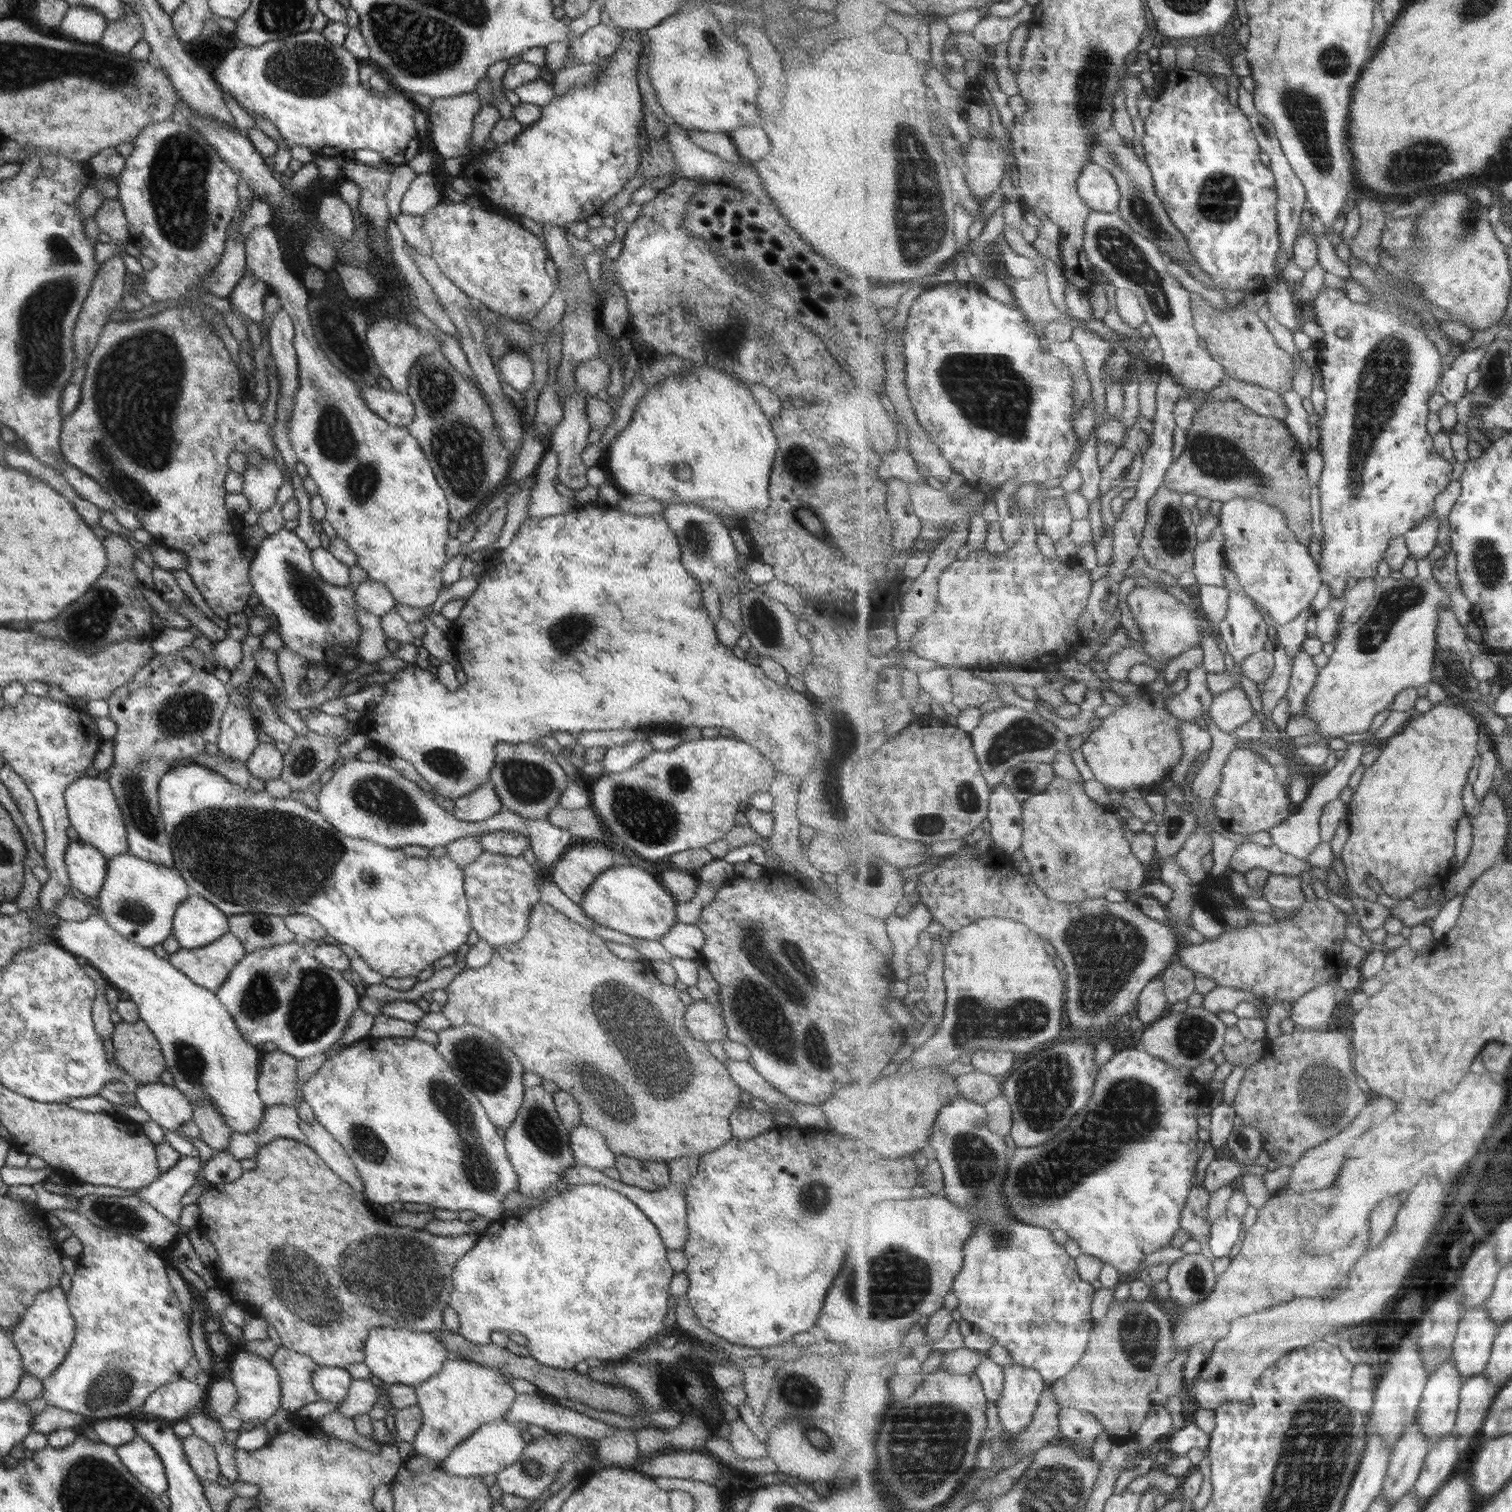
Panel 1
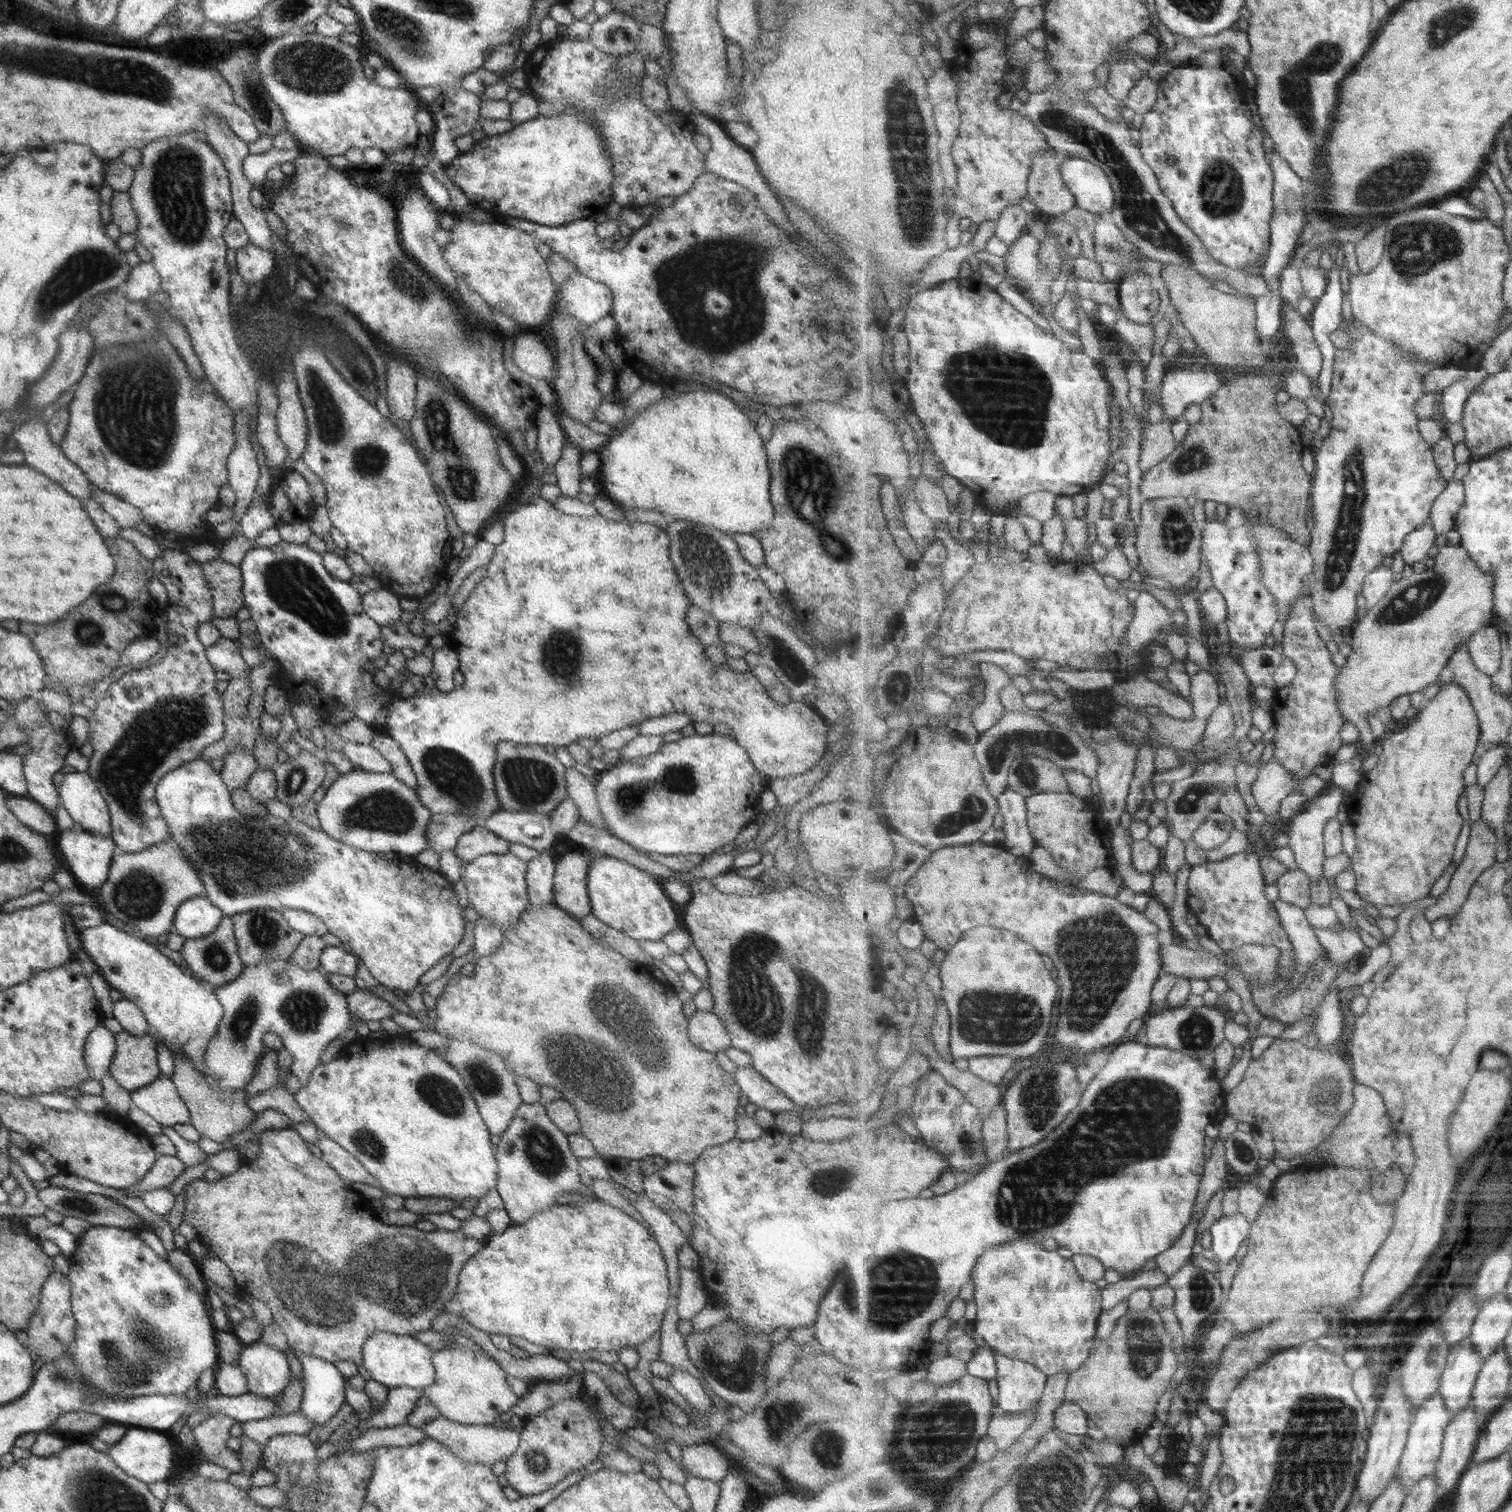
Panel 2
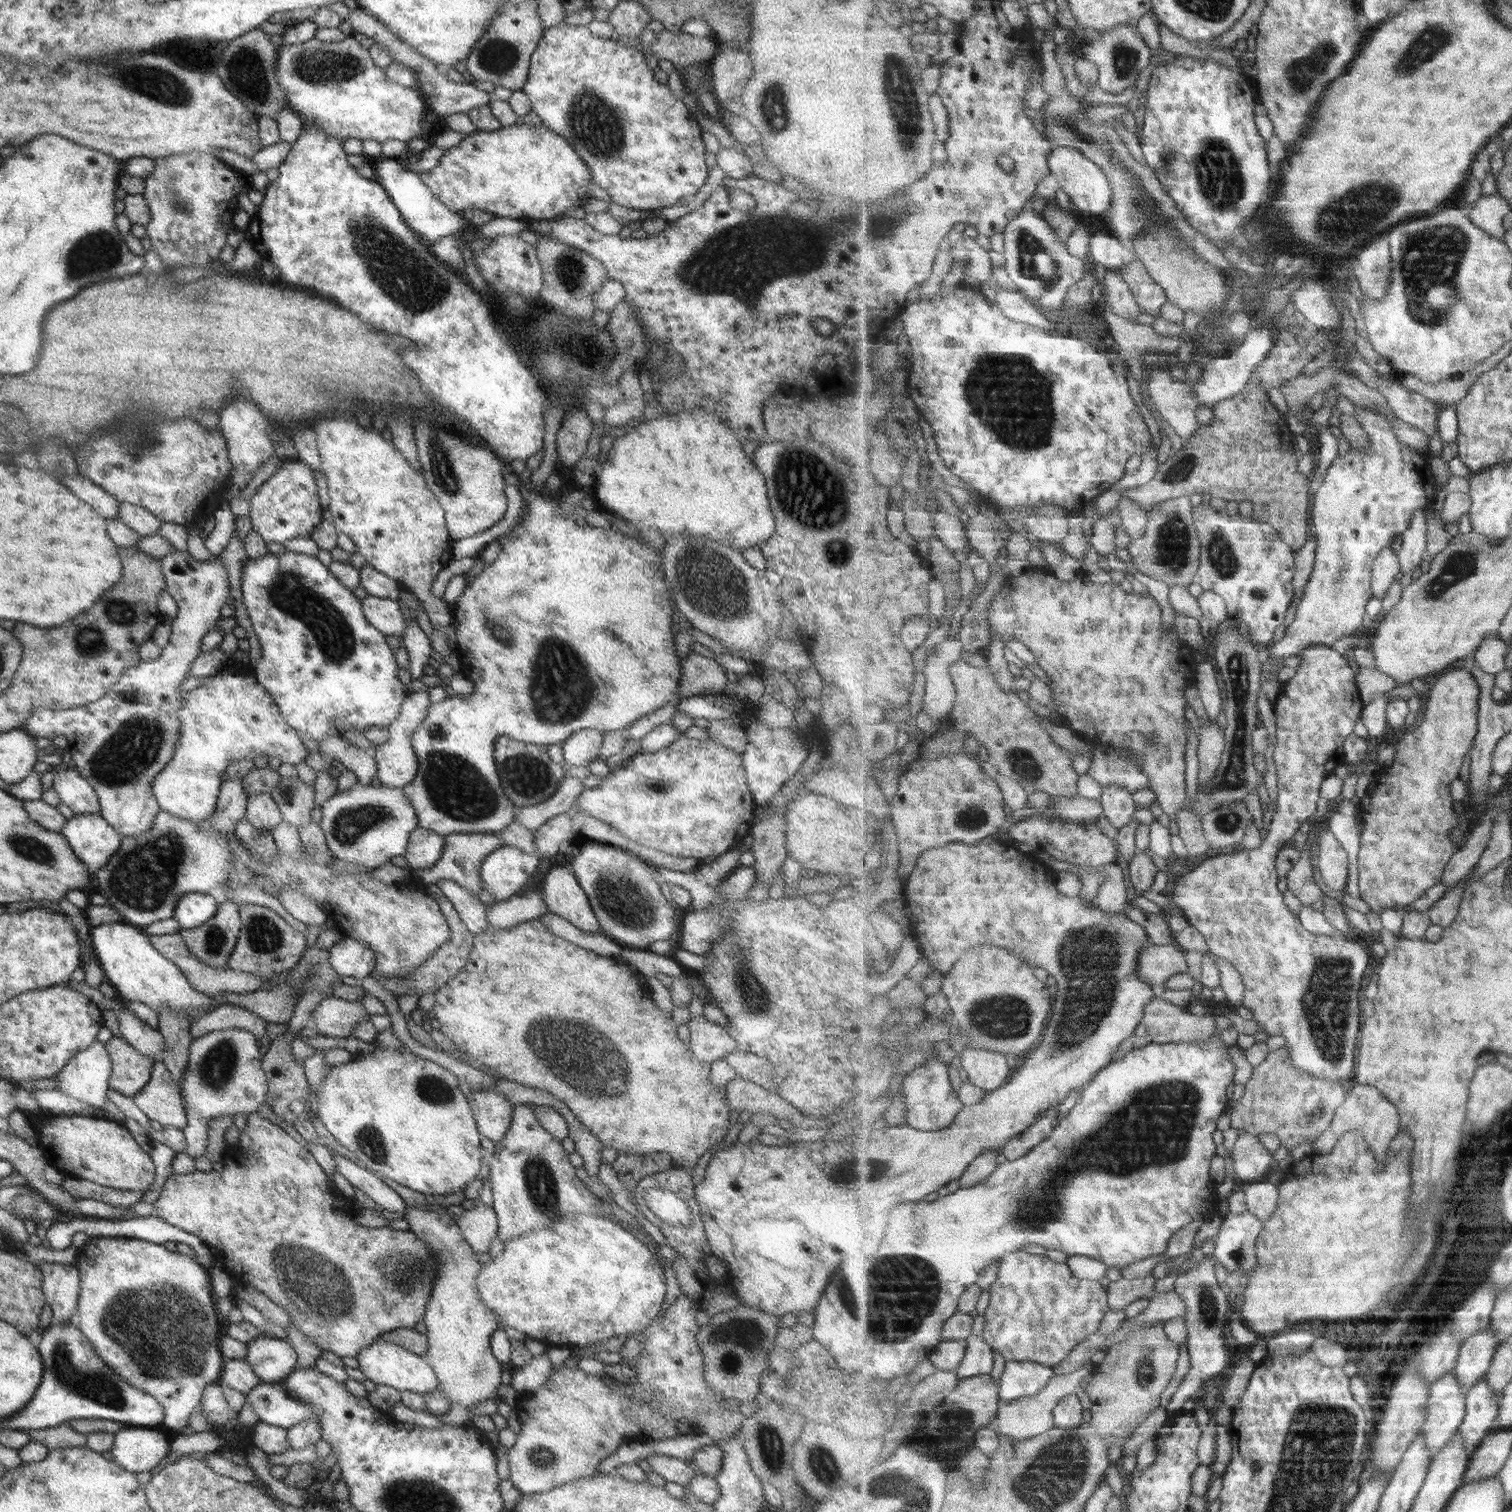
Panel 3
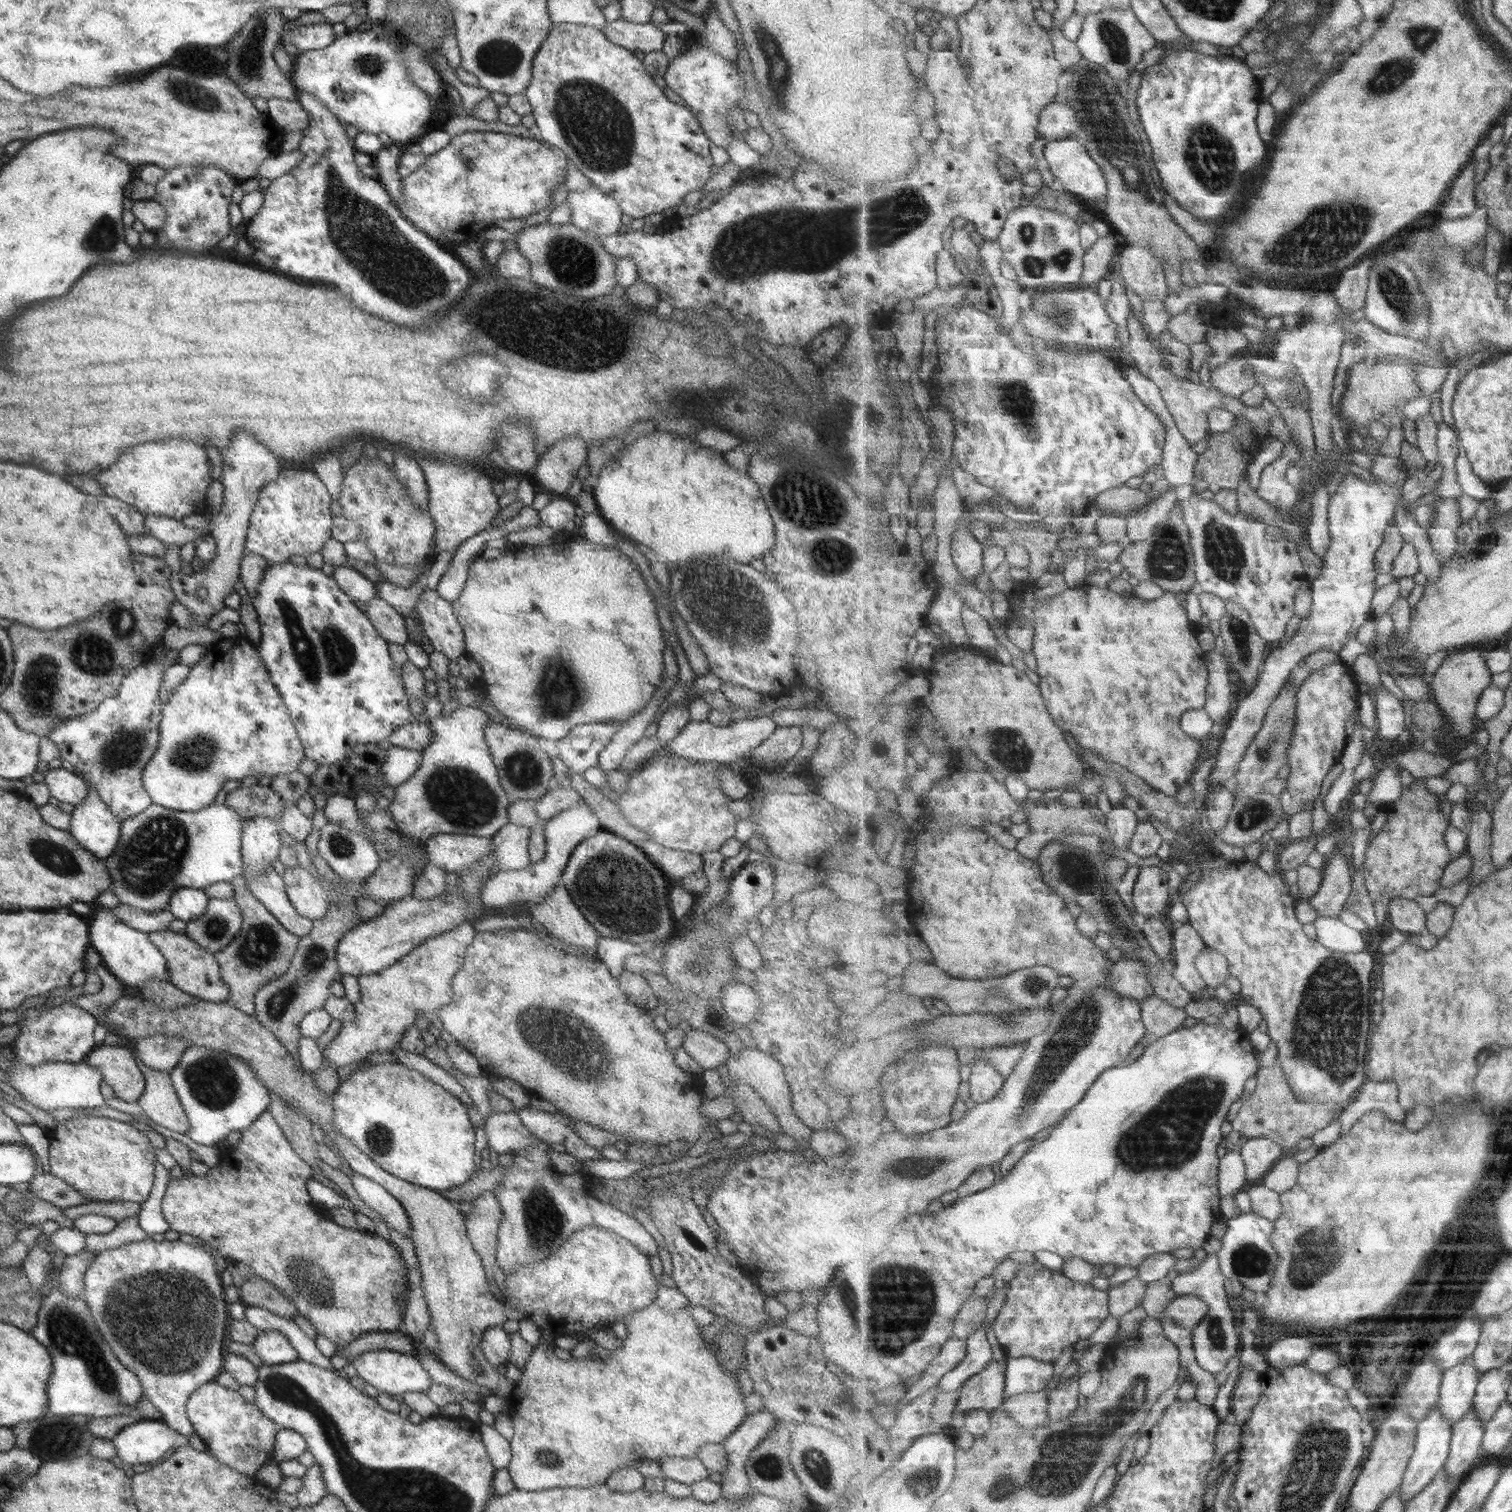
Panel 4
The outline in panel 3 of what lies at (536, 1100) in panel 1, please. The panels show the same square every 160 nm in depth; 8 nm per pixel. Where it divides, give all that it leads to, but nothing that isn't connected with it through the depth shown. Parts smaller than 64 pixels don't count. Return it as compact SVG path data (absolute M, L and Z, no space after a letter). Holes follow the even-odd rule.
M517 1104L512 1110L512 1121L504 1137L494 1146L491 1163L489 1164L488 1182L492 1189L492 1209L496 1214L496 1237L502 1243L507 1240L535 1232L540 1228L549 1228L554 1222L568 1214L591 1214L601 1217L602 1214L612 1214L616 1223L630 1231L640 1230L639 1220L617 1205L610 1205L603 1199L598 1199L585 1188L581 1180L575 1176L575 1168L568 1161L568 1153L563 1150L560 1141L553 1138L543 1127L535 1122L535 1115L529 1106Z

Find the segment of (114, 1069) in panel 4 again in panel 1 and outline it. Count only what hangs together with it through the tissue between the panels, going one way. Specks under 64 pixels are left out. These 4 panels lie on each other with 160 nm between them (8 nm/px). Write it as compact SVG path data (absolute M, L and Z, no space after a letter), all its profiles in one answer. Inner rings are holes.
M141 1019L113 1026L111 1043L114 1063L138 1085L160 1080L166 1064L157 1040Z

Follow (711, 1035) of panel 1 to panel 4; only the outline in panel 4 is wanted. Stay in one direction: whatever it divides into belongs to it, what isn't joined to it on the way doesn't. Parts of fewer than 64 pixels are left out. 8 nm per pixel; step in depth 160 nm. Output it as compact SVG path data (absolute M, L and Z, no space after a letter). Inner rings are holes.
M699 1030L684 1032L680 1047L704 1070L721 1069L728 1058L727 1045Z

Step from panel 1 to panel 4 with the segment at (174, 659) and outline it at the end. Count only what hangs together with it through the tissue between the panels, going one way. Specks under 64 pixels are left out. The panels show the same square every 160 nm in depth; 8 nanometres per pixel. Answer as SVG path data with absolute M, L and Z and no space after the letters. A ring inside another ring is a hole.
M233 434L229 448L221 454L222 473L218 478L219 483L223 486L223 504L217 516L213 518L213 528L209 534L214 538L216 543L215 559L211 559L207 565L202 566L200 571L185 575L181 572L172 572L170 574L170 587L174 598L191 612L191 622L193 626L206 626L211 616L218 614L224 604L224 596L233 591L232 584L238 580L238 568L243 556L244 544L247 542L248 526L255 511L253 506L257 503L259 493L267 483L271 482L280 471L280 461L269 450L265 450L261 444L253 442L253 438L245 434ZM150 662L137 666L125 675L113 697L104 698L100 705L89 714L82 714L60 722L46 735L59 750L58 758L75 767L78 775L81 775L83 780L89 781L95 787L101 800L109 807L119 822L145 810L145 807L152 803L141 784L140 774L157 748L157 723L161 718L162 707L162 702L158 697L158 686L164 670Z

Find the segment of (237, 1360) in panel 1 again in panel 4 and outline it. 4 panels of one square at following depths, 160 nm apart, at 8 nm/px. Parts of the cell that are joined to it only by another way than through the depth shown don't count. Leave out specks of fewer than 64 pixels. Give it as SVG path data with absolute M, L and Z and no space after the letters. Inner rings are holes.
M276 1330L257 1333L251 1345L263 1365L280 1365L284 1362L295 1362L298 1359L298 1354L288 1338Z

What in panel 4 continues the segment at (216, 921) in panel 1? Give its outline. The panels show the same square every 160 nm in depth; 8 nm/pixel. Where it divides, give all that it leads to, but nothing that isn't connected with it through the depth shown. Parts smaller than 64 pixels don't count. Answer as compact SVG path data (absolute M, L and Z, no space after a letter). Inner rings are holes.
M176 888L169 897L169 912L177 918L187 923L196 919L207 906L208 898L202 889Z

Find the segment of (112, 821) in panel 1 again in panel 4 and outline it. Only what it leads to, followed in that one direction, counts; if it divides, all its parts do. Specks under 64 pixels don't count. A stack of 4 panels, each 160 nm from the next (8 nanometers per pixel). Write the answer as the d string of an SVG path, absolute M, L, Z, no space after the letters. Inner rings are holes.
M62 767L49 769L39 777L48 788L51 798L75 806L86 795L86 784L76 773L67 772Z

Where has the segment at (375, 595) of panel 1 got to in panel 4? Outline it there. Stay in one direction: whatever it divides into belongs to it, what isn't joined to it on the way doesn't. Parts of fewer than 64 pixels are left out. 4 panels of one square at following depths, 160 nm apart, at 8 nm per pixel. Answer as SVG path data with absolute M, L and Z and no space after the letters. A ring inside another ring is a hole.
M377 596L365 603L365 617L381 638L387 643L404 645L408 642L402 617L392 606Z

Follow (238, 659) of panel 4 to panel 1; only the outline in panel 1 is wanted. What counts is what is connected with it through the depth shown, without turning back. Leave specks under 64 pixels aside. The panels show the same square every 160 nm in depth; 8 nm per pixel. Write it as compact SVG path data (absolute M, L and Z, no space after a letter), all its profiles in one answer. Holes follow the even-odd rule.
M193 763L187 764L187 766L174 766L168 770L168 772L160 778L157 787L157 798L159 805L159 812L161 813L162 823L164 824L165 832L169 835L170 849L172 854L172 867L179 871L179 874L183 877L183 880L187 883L187 886L192 892L199 895L201 898L210 902L213 906L216 906L219 911L224 915L238 915L238 914L251 914L251 913L262 913L265 915L277 915L285 916L286 914L306 914L311 918L314 918L325 930L326 934L331 938L334 938L337 942L341 944L347 944L351 946L357 954L362 958L365 964L371 968L371 971L377 972L381 977L384 978L413 978L416 977L419 972L425 970L427 967L431 967L435 960L447 956L449 952L456 952L461 944L467 942L467 934L472 929L470 923L470 916L468 911L468 906L466 905L466 898L463 890L463 873L462 869L459 868L448 856L443 857L433 857L428 856L426 858L415 858L406 856L400 849L395 848L385 848L379 844L373 844L372 842L367 842L366 840L361 840L359 838L349 838L348 836L343 836L339 834L319 813L318 811L311 810L305 806L299 800L296 800L292 796L288 795L287 798L273 798L270 794L267 794L265 790L261 792L253 792L246 788L243 790L236 786L236 784L231 784L227 782L225 778L221 775L213 774L211 771L201 769L195 766Z

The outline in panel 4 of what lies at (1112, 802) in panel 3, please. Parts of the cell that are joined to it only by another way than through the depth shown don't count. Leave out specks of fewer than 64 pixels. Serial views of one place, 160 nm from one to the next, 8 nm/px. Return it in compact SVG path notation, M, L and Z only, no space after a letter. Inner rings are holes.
M1117 804L1111 811L1105 813L1106 827L1109 829L1110 838L1119 850L1128 850L1136 828L1140 823L1136 811L1129 810L1124 805Z

